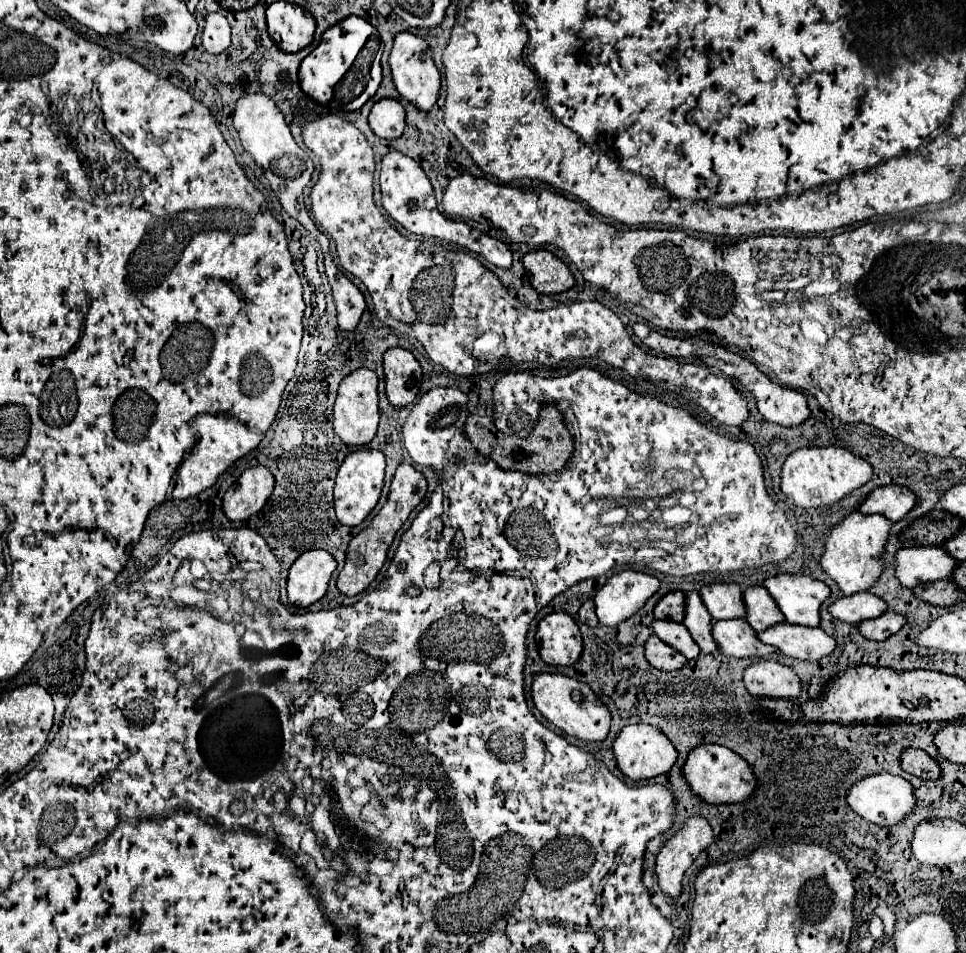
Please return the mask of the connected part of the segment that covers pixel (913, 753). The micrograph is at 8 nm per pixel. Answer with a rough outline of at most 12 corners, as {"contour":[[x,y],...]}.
{"contour":[[904,749],[900,765],[920,779],[938,779],[938,763],[920,749]]}

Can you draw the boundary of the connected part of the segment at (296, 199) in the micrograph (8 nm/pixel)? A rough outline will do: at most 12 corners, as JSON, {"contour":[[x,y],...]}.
{"contour":[[264,93],[240,97],[234,129],[284,211],[334,240],[311,211],[320,165]]}

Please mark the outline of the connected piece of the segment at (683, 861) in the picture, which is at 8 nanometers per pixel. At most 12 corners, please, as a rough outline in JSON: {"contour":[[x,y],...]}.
{"contour":[[688,817],[656,857],[658,885],[680,895],[686,869],[714,835]]}

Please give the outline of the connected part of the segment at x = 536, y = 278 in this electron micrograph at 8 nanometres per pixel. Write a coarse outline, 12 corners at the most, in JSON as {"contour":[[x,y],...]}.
{"contour":[[544,249],[524,255],[538,293],[574,285],[568,265]]}

